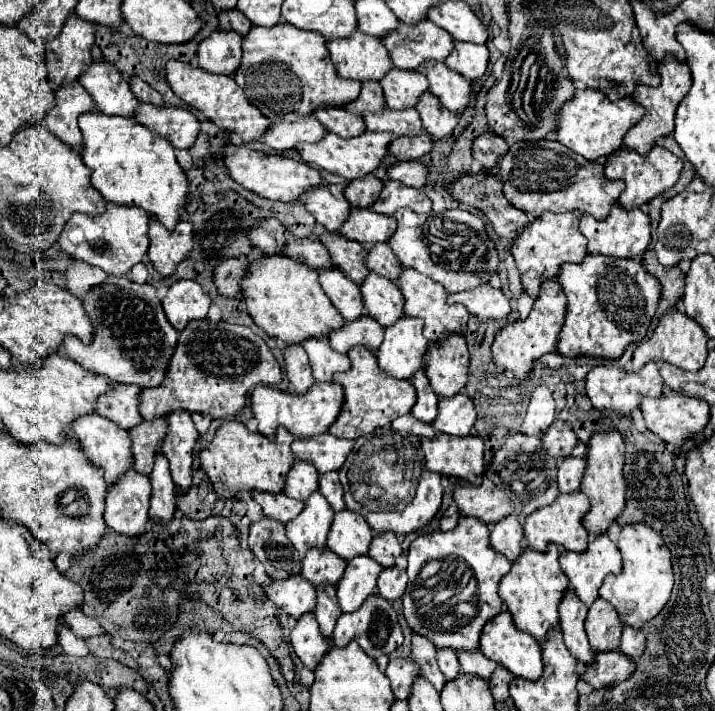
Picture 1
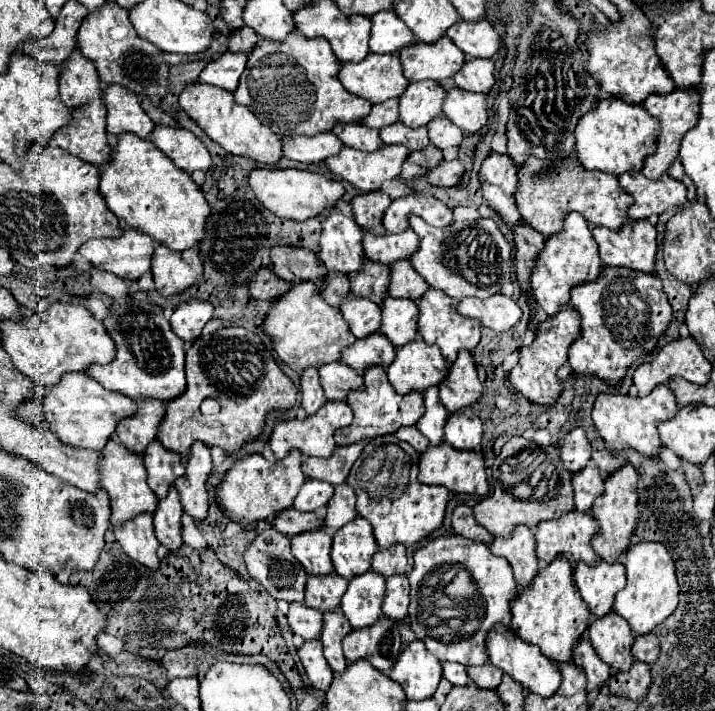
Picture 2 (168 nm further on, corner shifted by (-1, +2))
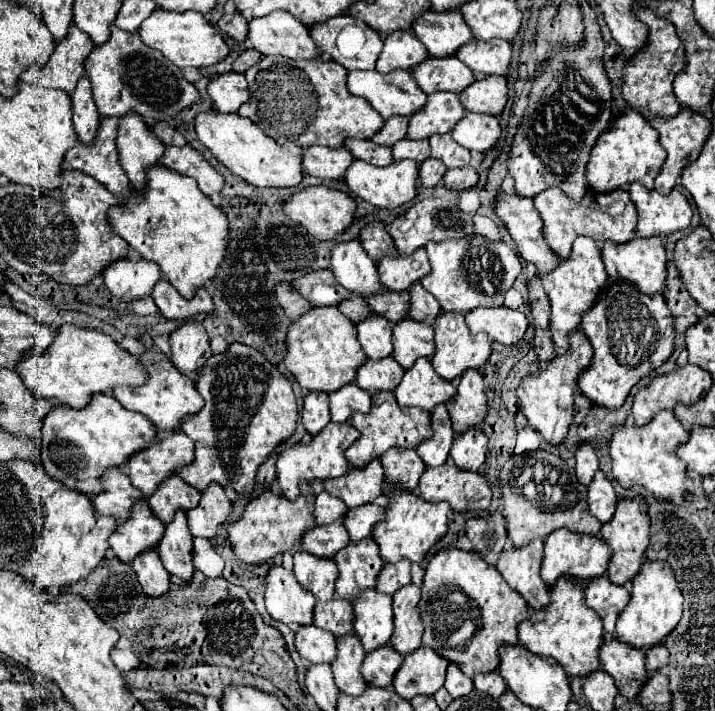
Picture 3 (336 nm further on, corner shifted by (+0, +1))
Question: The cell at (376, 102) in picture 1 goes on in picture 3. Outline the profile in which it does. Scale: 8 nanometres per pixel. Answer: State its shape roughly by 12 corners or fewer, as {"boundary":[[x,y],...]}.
{"boundary":[[402,115],[384,121],[382,129],[372,137],[378,145],[406,137],[408,119]]}

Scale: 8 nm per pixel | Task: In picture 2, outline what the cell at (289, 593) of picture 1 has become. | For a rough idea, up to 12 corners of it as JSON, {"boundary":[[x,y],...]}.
{"boundary":[[289,604],[289,626],[303,640],[321,638],[319,610]]}

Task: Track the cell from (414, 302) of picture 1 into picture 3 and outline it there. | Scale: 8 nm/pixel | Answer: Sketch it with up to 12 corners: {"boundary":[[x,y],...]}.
{"boundary":[[460,313],[434,321],[432,365],[444,379],[490,357],[486,333],[470,335]]}

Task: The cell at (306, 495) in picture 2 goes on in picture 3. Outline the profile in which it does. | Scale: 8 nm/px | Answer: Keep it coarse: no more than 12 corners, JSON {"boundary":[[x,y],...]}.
{"boundary":[[316,495],[314,519],[318,525],[342,519],[344,501],[328,495]]}

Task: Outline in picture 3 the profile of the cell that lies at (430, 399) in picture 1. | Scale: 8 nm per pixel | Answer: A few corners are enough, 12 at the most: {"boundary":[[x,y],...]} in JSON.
{"boundary":[[444,403],[432,409],[432,437],[416,451],[426,465],[448,459],[454,439]]}

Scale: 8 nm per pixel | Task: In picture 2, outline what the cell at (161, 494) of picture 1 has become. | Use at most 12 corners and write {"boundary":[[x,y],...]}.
{"boundary":[[175,488],[155,510],[155,534],[167,552],[183,544],[183,506]]}

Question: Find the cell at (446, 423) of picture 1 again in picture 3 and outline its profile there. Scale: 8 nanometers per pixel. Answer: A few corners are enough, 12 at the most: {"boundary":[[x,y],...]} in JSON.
{"boundary":[[470,427],[454,435],[450,457],[460,469],[478,471],[488,437]]}

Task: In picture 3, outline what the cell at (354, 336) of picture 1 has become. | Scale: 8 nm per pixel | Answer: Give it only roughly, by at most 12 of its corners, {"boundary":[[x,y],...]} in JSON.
{"boundary":[[392,355],[366,359],[356,385],[368,393],[394,391],[404,369]]}

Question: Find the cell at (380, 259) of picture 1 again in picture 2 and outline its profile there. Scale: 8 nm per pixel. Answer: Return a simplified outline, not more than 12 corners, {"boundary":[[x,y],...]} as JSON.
{"boundary":[[407,260],[391,266],[389,294],[421,298],[429,284]]}

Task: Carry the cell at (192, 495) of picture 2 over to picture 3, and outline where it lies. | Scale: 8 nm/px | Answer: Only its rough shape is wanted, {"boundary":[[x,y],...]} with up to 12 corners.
{"boundary":[[218,483],[202,491],[188,527],[194,537],[214,537],[230,515]]}

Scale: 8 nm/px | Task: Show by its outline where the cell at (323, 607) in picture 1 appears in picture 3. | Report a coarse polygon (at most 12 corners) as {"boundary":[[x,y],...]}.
{"boundary":[[356,635],[336,637],[332,673],[338,689],[362,695],[364,647]]}

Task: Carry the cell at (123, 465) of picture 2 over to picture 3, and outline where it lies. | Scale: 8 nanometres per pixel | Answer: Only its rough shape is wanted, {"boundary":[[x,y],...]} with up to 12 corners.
{"boundary":[[134,501],[108,543],[120,561],[156,547],[164,523]]}

